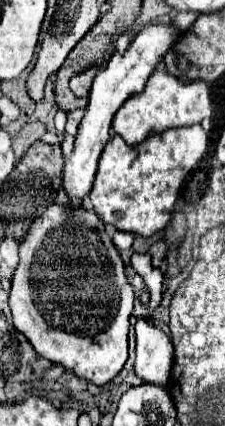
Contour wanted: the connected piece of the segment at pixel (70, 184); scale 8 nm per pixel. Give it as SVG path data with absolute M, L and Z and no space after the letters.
M150 24L144 26L134 40L130 42L130 46L126 48L126 52L116 52L106 70L98 72L98 76L92 82L90 88L90 96L88 96L88 106L86 106L86 114L78 126L78 134L76 134L76 144L74 144L74 152L70 156L70 160L64 166L64 192L68 196L68 208L78 208L82 204L82 198L86 194L90 194L92 184L94 184L94 176L98 170L98 158L106 146L106 142L110 140L110 126L112 126L112 118L118 112L118 108L134 94L140 94L148 82L148 78L152 76L152 72L156 70L156 66L160 64L160 60L164 58L164 54L180 40L184 32L174 28L172 24Z

